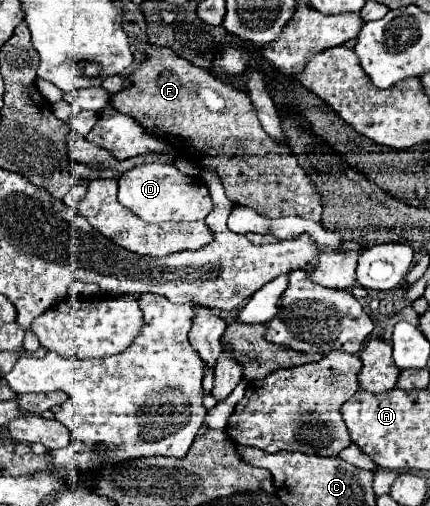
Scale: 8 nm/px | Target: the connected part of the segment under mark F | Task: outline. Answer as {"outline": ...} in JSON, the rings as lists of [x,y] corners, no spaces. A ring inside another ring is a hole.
{"outline":[[[138,41],[136,47],[146,53],[146,61],[128,77],[128,87],[112,97],[114,109],[140,121],[144,129],[170,143],[180,157],[194,161],[200,169],[214,171],[224,185],[226,197],[234,205],[250,207],[270,219],[298,215],[320,221],[322,197],[318,189],[310,183],[302,167],[296,167],[296,163],[282,165],[282,161],[276,163],[273,159],[271,155],[288,155],[290,149],[274,141],[262,129],[248,93],[194,67],[172,49],[154,47],[144,41]],[[190,83],[194,89],[190,89]],[[198,87],[210,87],[212,93],[220,95],[224,99],[224,109],[208,109],[208,101],[198,93]]]}

